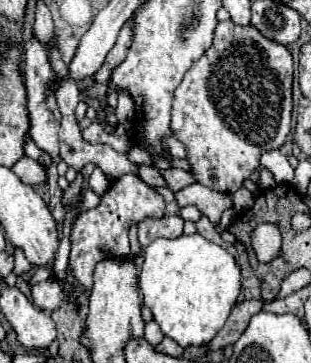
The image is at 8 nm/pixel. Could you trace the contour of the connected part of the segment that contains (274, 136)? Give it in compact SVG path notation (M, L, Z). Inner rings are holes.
M221 21L215 27L213 43L205 55L185 73L185 79L175 89L171 109L173 137L185 145L191 175L197 183L211 187L219 193L235 193L243 187L245 179L259 167L263 151L279 149L289 135L291 123L291 81L293 57L285 45L267 41L253 25L239 27L233 21Z

